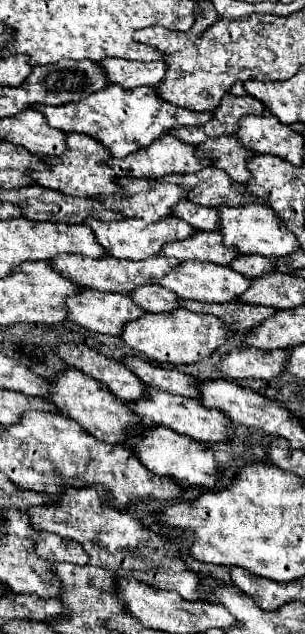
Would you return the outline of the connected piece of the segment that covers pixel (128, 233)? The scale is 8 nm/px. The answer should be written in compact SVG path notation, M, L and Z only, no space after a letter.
M169 217L169 219L159 219L157 223L145 223L141 219L119 219L119 221L101 221L101 219L85 219L83 225L89 225L91 231L95 233L97 241L103 245L105 253L111 257L119 257L119 259L131 259L131 261L139 261L139 259L149 259L155 257L161 247L169 241L181 241L193 235L193 227L187 225L185 221L177 219L177 217Z

